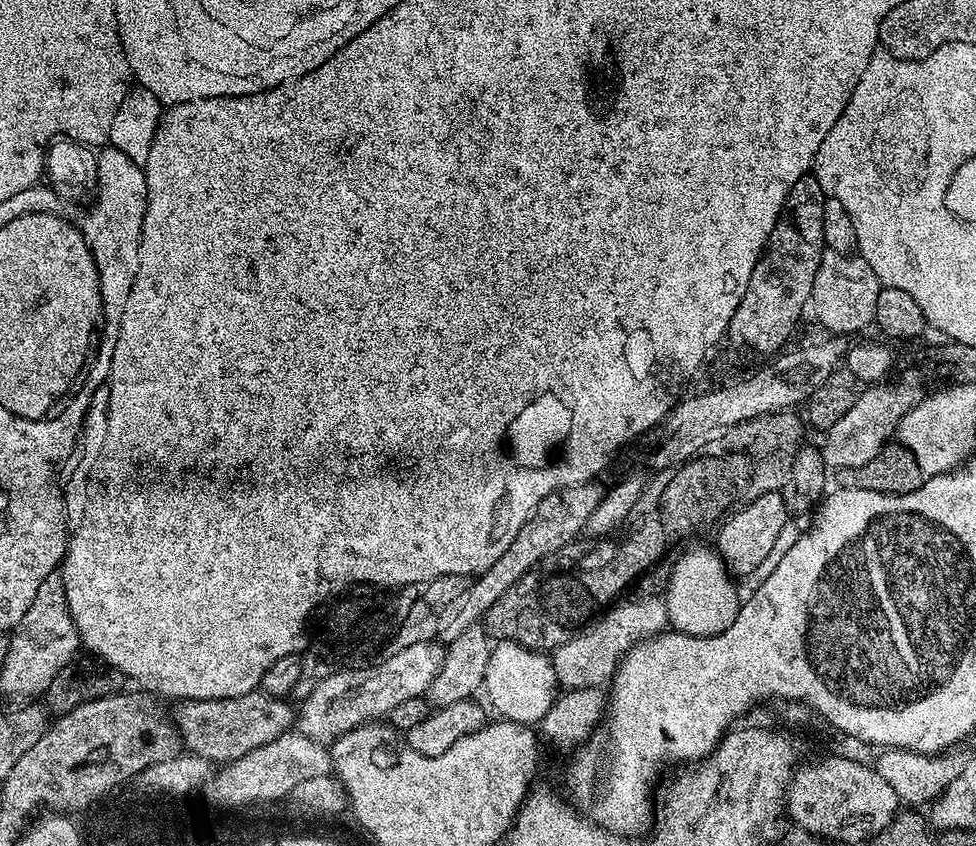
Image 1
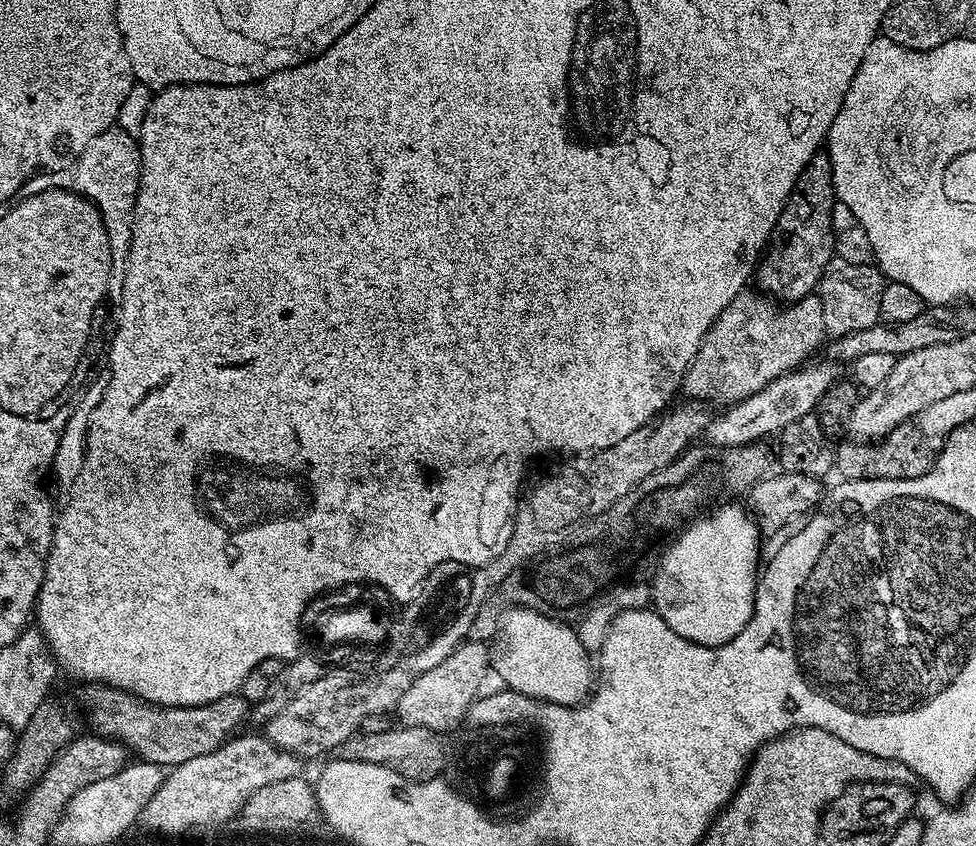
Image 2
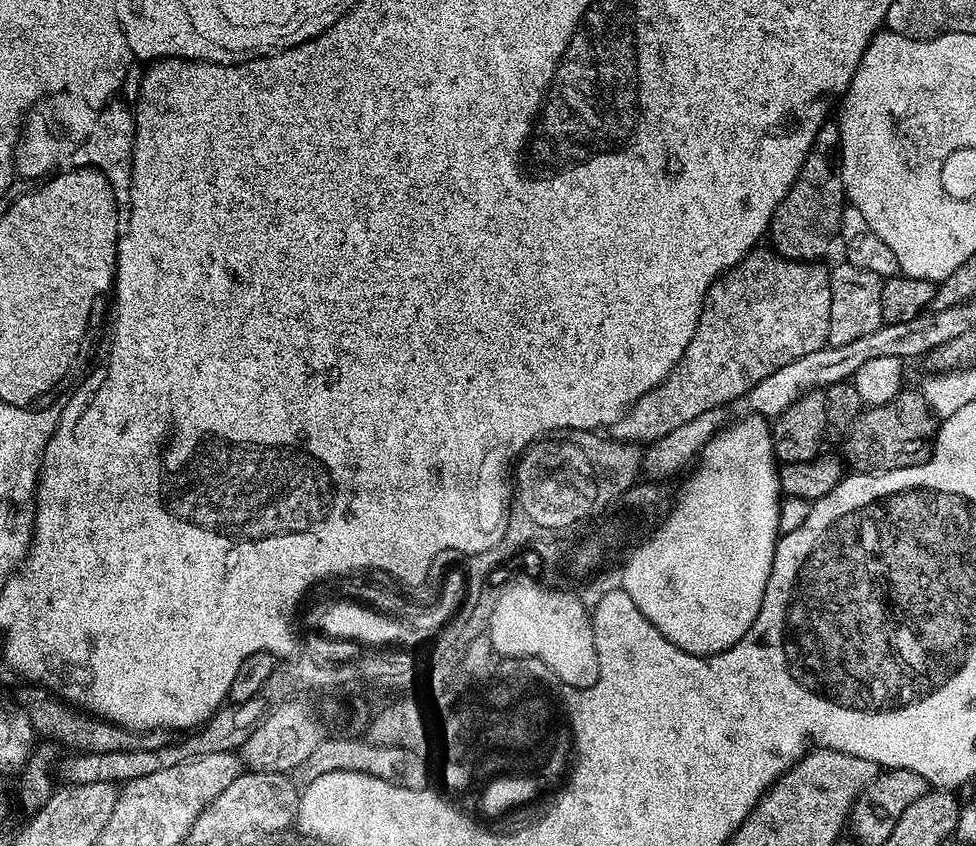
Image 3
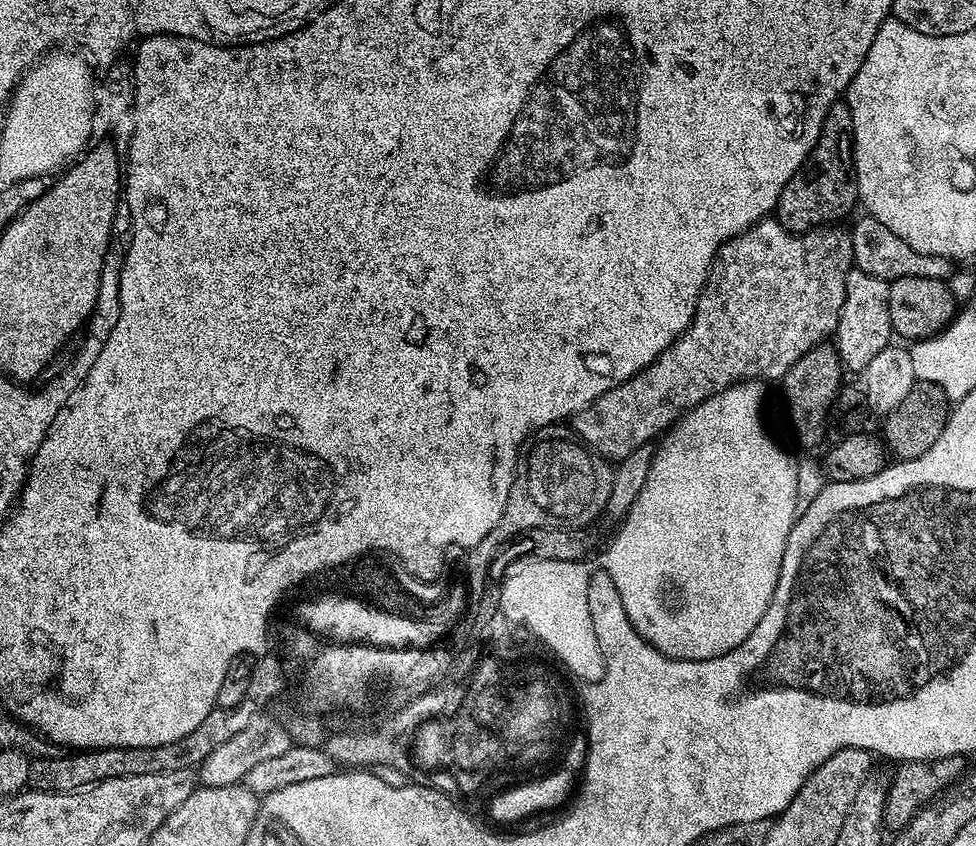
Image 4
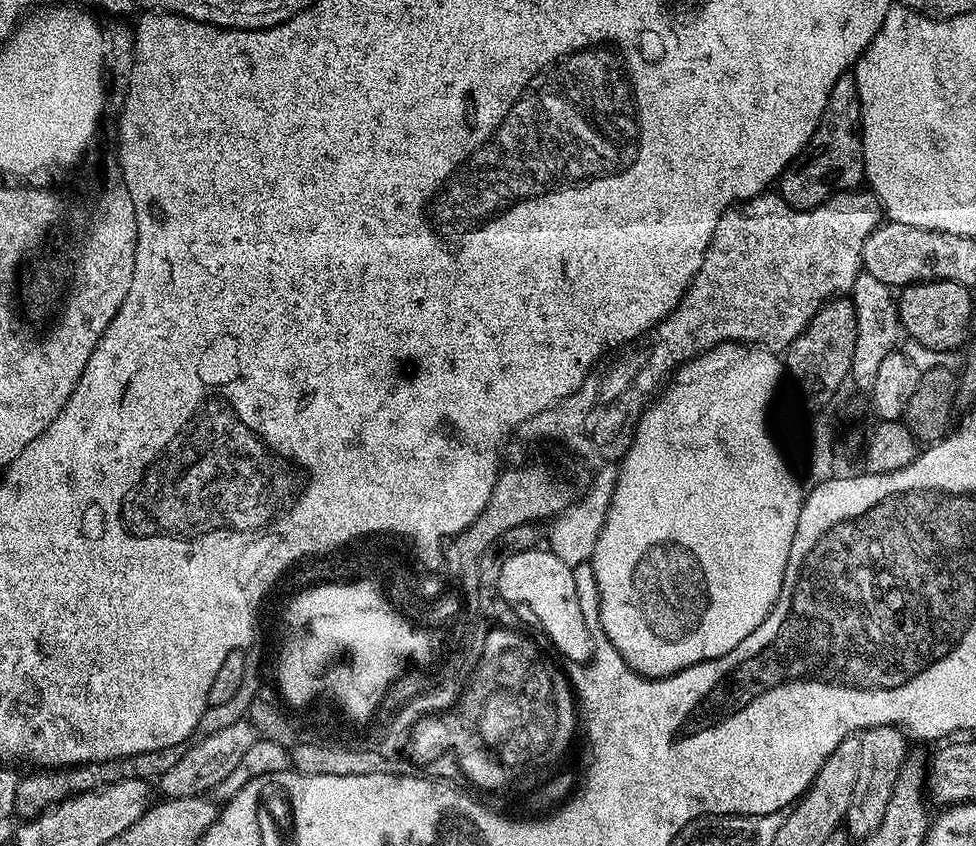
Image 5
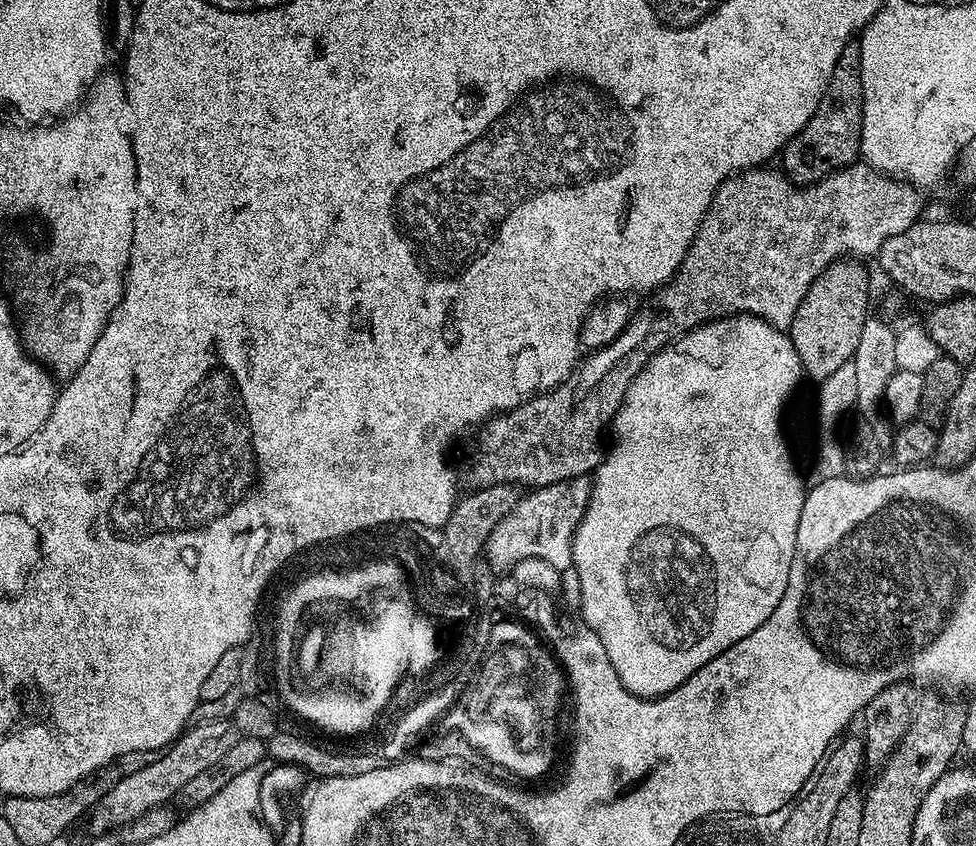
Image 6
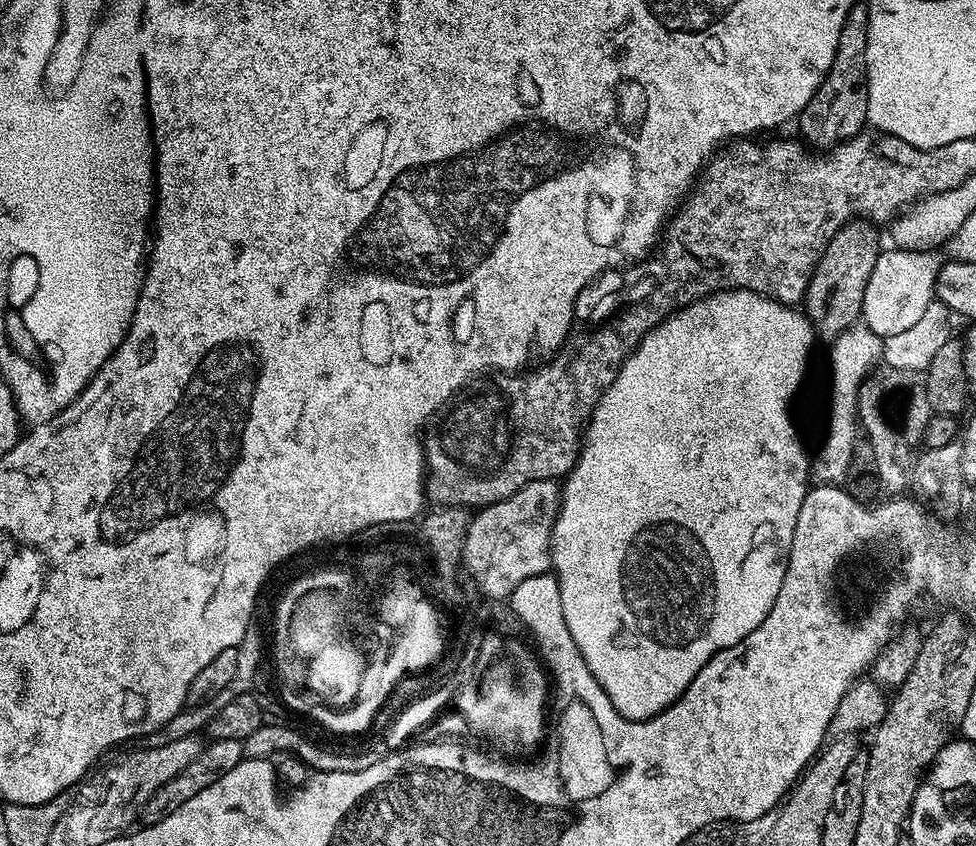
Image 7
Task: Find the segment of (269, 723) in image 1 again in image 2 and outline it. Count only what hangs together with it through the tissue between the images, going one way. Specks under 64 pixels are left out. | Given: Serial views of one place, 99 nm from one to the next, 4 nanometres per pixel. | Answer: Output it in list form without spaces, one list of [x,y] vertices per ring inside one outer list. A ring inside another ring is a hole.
[[[92,686],[89,689],[88,701],[84,704],[88,724],[92,727],[89,729],[95,735],[118,741],[143,763],[159,764],[165,770],[190,762],[190,758],[202,758],[202,754],[216,752],[243,729],[240,727],[250,716],[248,701],[239,694],[202,706],[167,708],[161,704],[148,704],[120,688]]]

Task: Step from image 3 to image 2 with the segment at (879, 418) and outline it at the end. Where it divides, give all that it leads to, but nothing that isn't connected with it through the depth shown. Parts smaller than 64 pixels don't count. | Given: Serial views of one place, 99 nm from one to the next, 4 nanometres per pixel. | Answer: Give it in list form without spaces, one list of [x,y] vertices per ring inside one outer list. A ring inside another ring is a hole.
[[[905,422],[898,425],[897,428],[894,430],[890,430],[890,434],[886,437],[883,437],[875,442],[847,442],[848,444],[836,444],[834,448],[834,468],[835,471],[838,473],[841,472],[841,477],[844,480],[901,480],[902,478],[918,478],[922,474],[926,474],[931,470],[933,463],[934,463],[934,448],[933,445],[930,443],[927,436],[924,435],[923,432],[920,431],[919,427],[915,423],[912,422]]]

